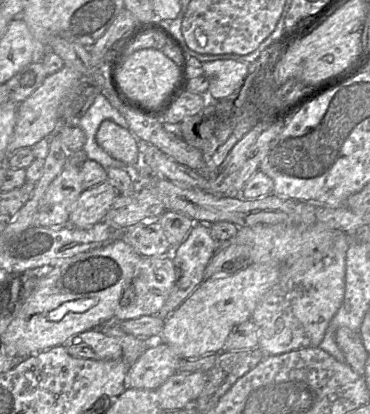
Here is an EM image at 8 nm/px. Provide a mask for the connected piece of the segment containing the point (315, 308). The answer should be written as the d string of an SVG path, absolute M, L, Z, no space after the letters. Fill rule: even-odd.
M283 223L258 224L239 227L234 237L225 242L218 242L217 249L227 244L246 245L250 248L252 263L273 265L280 269L278 281L263 295L251 315L250 320L258 327L258 349L267 356L273 356L293 350L318 347L329 322L344 298L348 234L323 225L298 227Z

